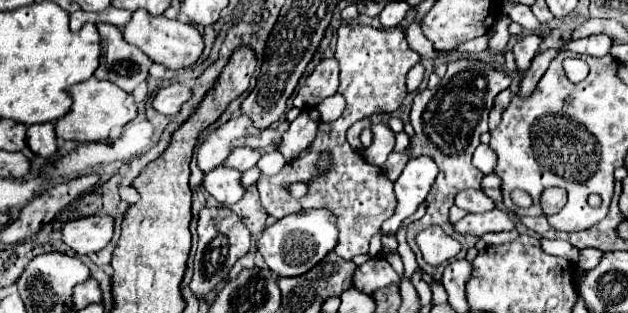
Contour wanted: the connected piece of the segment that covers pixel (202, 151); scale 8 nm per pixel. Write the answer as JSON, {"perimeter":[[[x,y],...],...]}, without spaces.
{"perimeter":[[[239,114],[219,128],[215,128],[199,146],[197,152],[197,166],[203,172],[209,172],[223,164],[223,160],[229,156],[229,152],[237,146],[249,146],[257,150],[265,150],[272,146],[278,146],[281,136],[287,129],[287,123],[283,123],[278,129],[265,128],[257,130],[253,128],[251,120],[245,114]]]}

